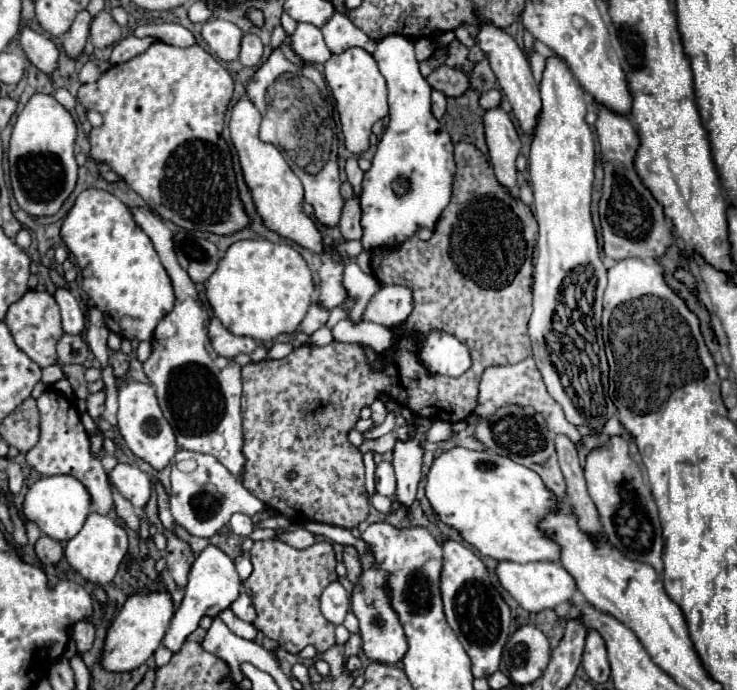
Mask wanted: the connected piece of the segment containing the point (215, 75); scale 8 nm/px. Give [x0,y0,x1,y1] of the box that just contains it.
[78,35,250,235]

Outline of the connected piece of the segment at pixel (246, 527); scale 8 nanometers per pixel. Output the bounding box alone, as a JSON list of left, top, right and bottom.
[228,513,252,537]

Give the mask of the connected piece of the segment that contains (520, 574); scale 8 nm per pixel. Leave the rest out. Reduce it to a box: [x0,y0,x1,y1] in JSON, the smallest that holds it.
[498,561,576,611]

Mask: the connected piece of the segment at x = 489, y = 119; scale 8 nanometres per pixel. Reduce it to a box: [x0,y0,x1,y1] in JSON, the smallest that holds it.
[484,109,520,199]

